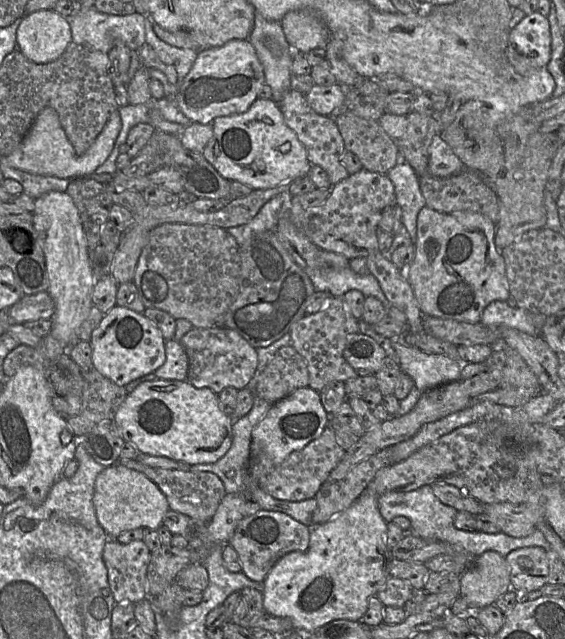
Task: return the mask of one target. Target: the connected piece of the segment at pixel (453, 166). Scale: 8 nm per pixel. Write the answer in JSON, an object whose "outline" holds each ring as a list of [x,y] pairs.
{"outline":[[[436,134],[429,147],[428,170],[436,177],[445,178],[463,170],[464,164],[451,147]]]}

